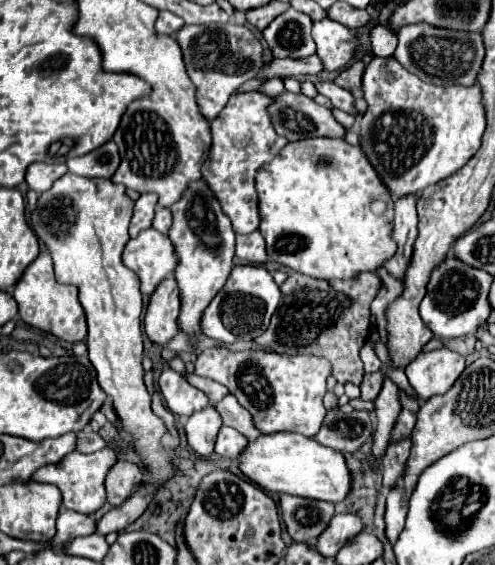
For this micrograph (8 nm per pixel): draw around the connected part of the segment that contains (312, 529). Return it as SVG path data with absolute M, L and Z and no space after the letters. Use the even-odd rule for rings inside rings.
M281 494L281 518L297 542L315 542L335 516L335 506L321 500Z

